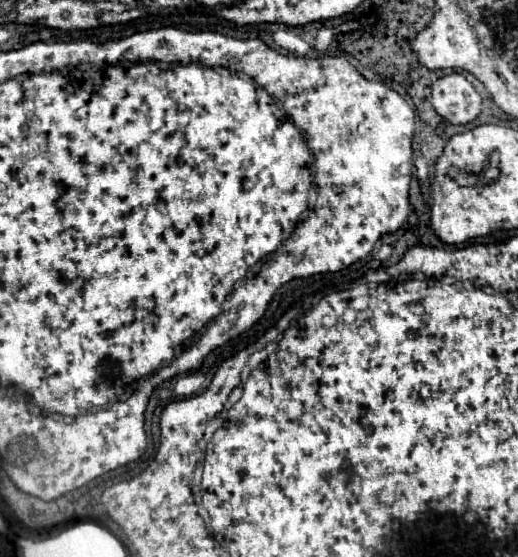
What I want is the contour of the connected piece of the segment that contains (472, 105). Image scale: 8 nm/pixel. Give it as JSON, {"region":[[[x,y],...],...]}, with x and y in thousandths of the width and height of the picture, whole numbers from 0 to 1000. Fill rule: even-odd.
{"region":[[[871,131],[836,149],[836,192],[867,221],[894,224],[929,203],[929,171],[894,131]]]}

